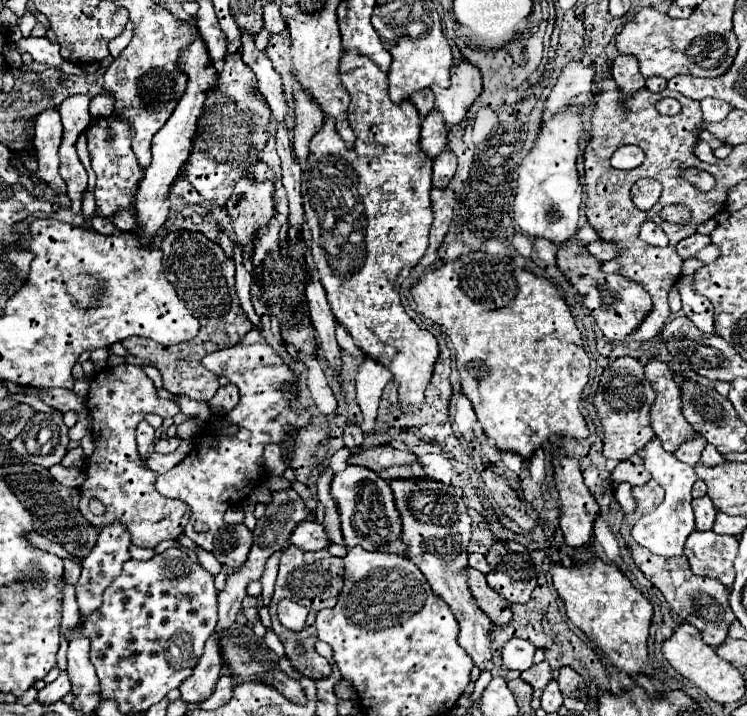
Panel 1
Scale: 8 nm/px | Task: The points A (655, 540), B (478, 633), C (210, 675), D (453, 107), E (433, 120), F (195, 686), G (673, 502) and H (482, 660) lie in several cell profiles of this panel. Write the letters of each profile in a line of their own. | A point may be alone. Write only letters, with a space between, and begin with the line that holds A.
A G
B H
C F
D
E

